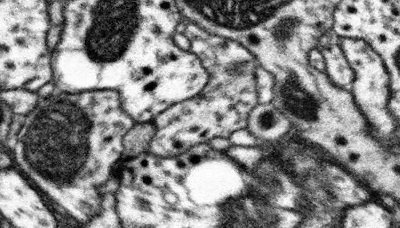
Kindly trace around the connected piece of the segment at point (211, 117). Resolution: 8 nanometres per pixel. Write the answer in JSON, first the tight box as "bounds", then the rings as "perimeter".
{"bounds":[147,22,259,157],"perimeter":[[[194,22],[186,23],[184,34],[190,41],[190,52],[202,61],[208,82],[195,97],[173,104],[153,118],[156,134],[147,152],[157,157],[179,155],[193,145],[209,143],[213,137],[228,138],[233,131],[246,127],[249,112],[258,104],[255,72],[259,65],[255,56],[238,41],[211,35]]]}

